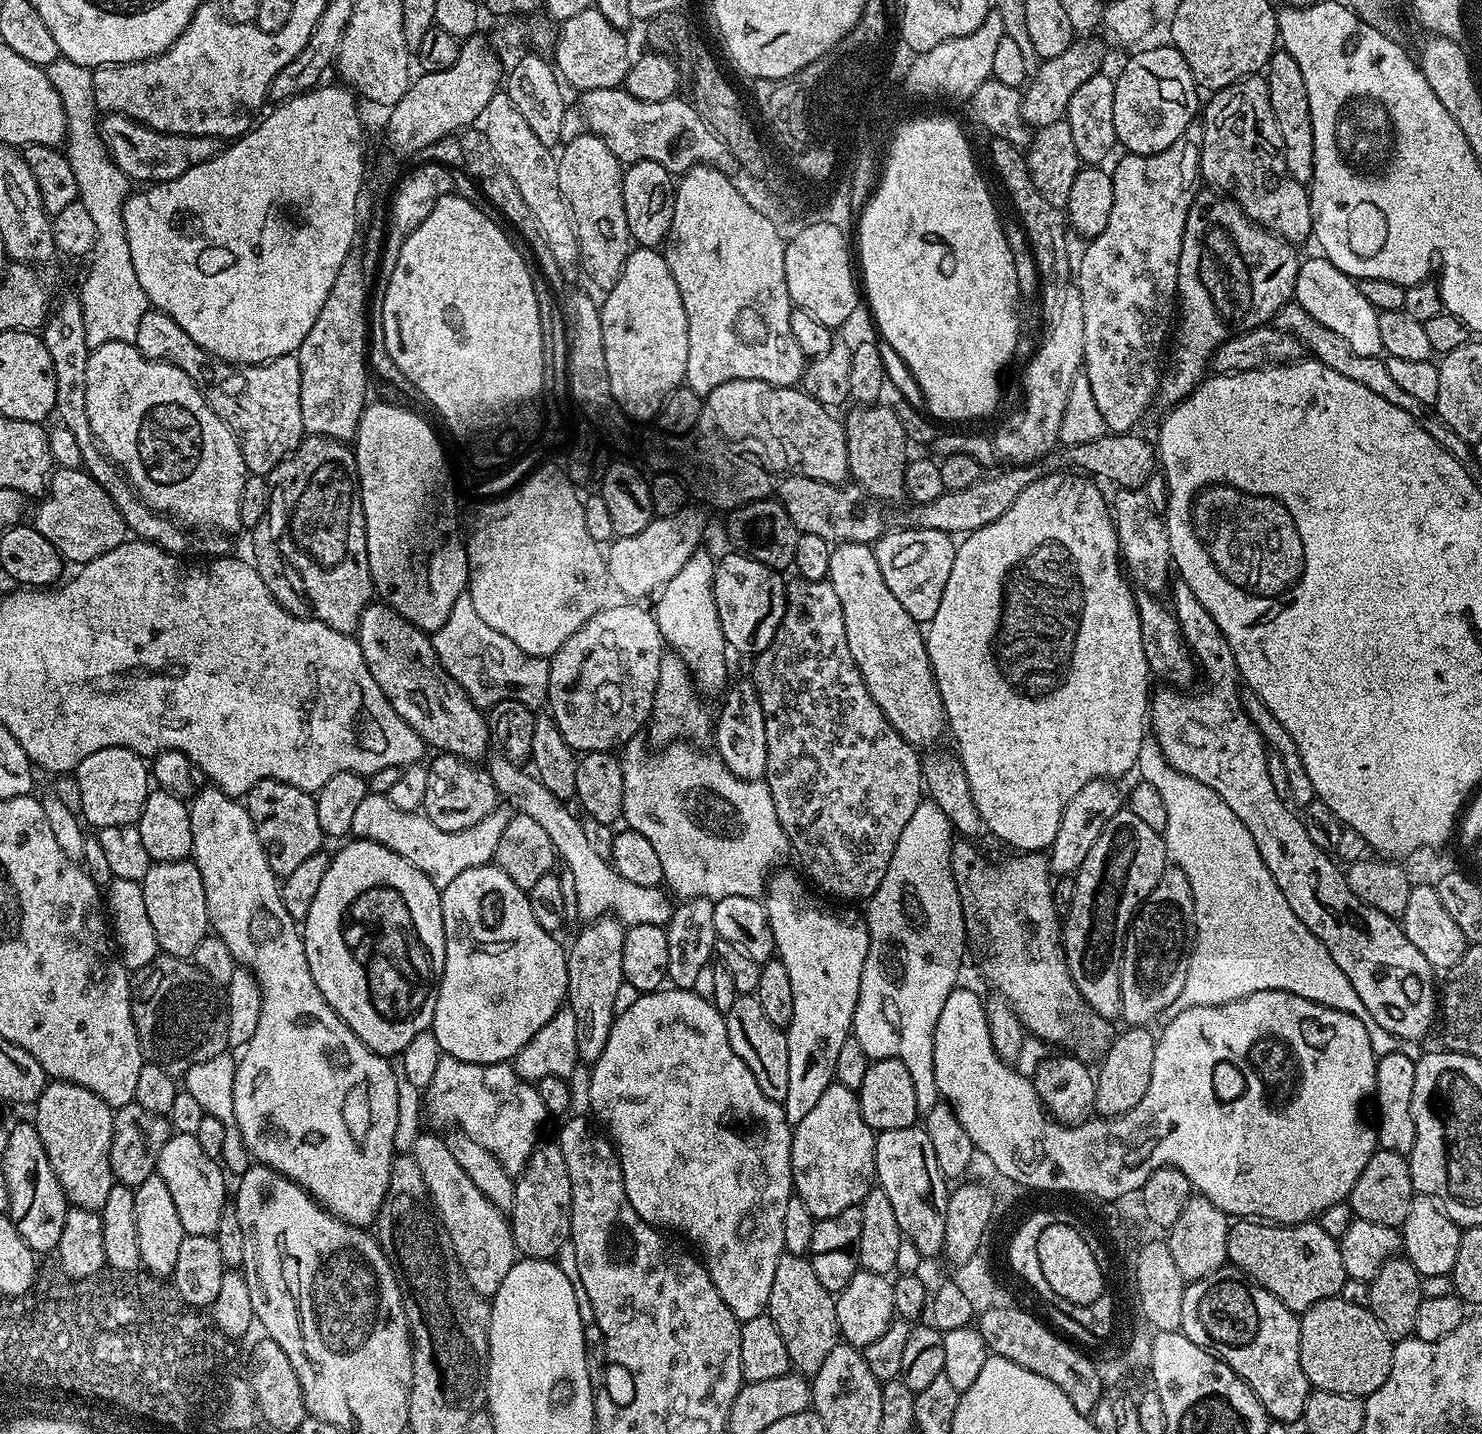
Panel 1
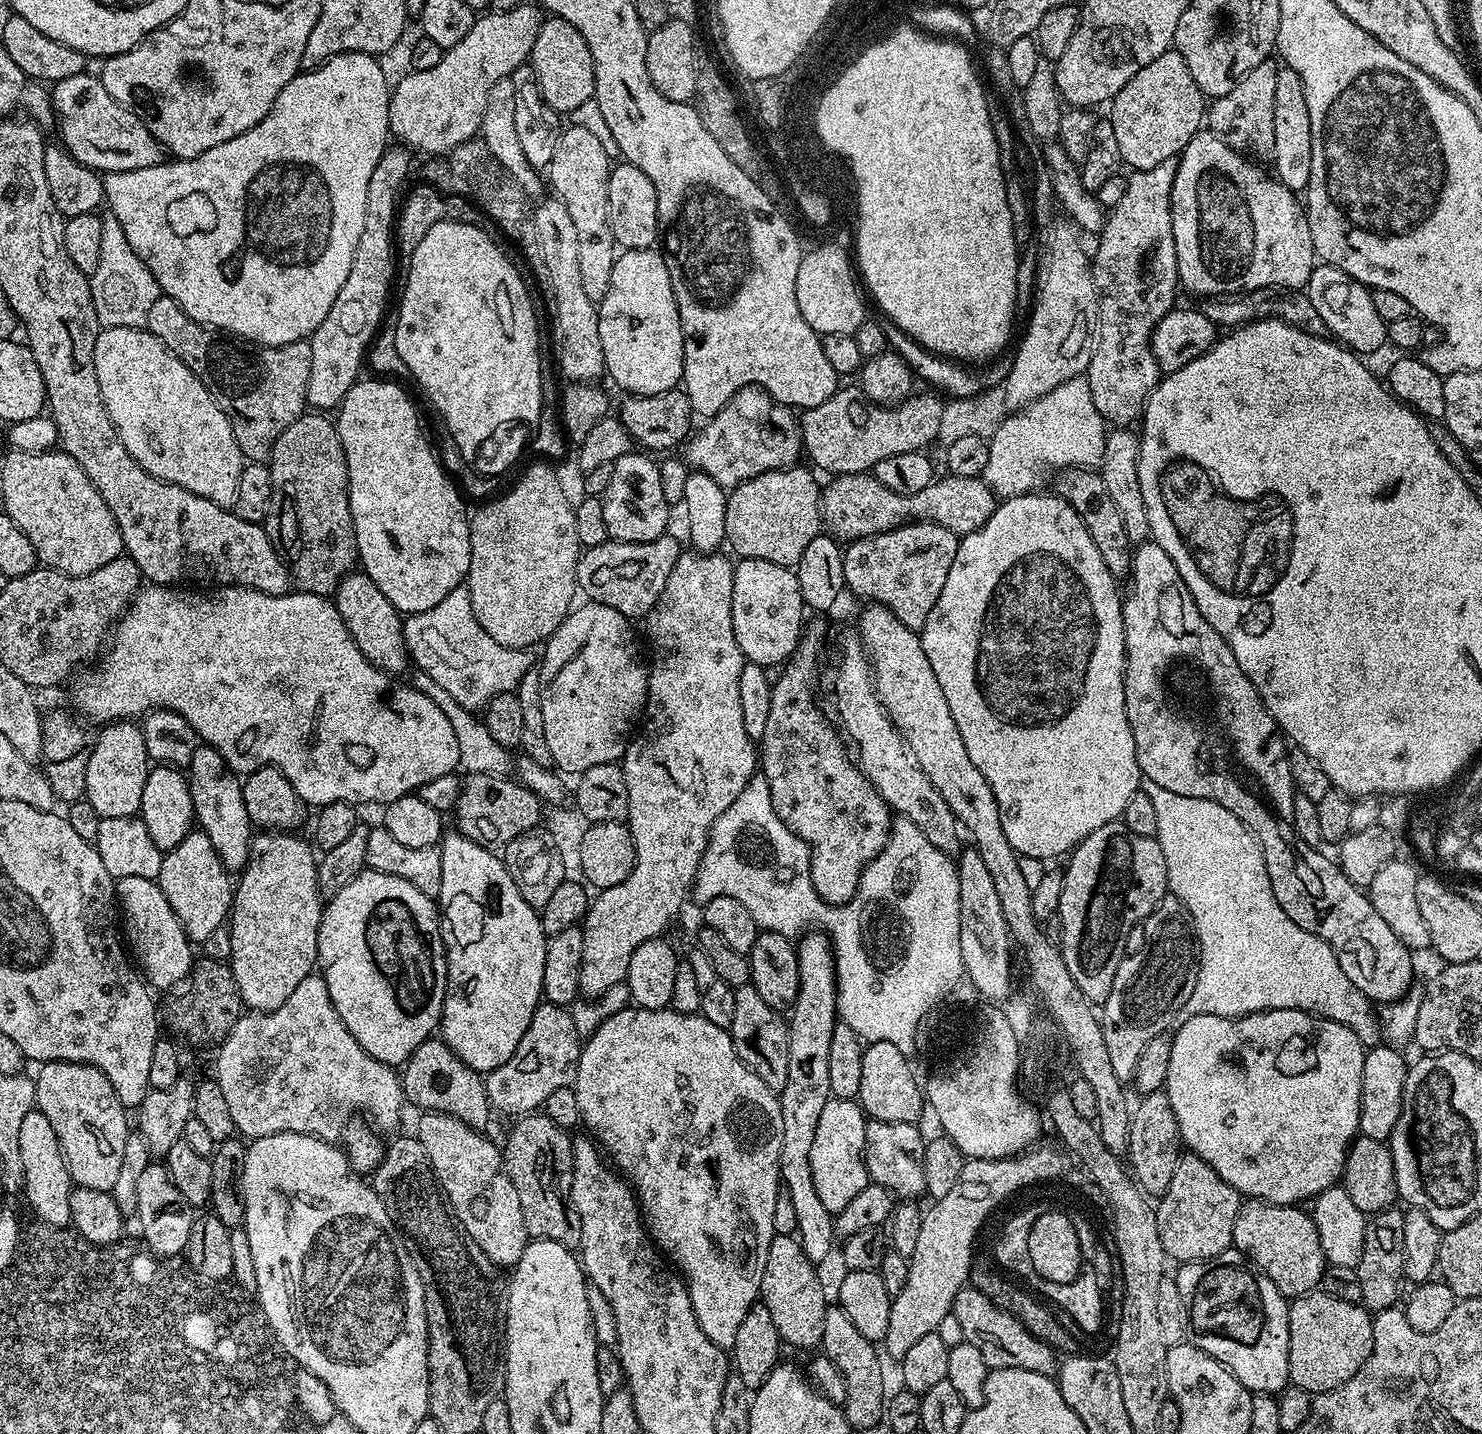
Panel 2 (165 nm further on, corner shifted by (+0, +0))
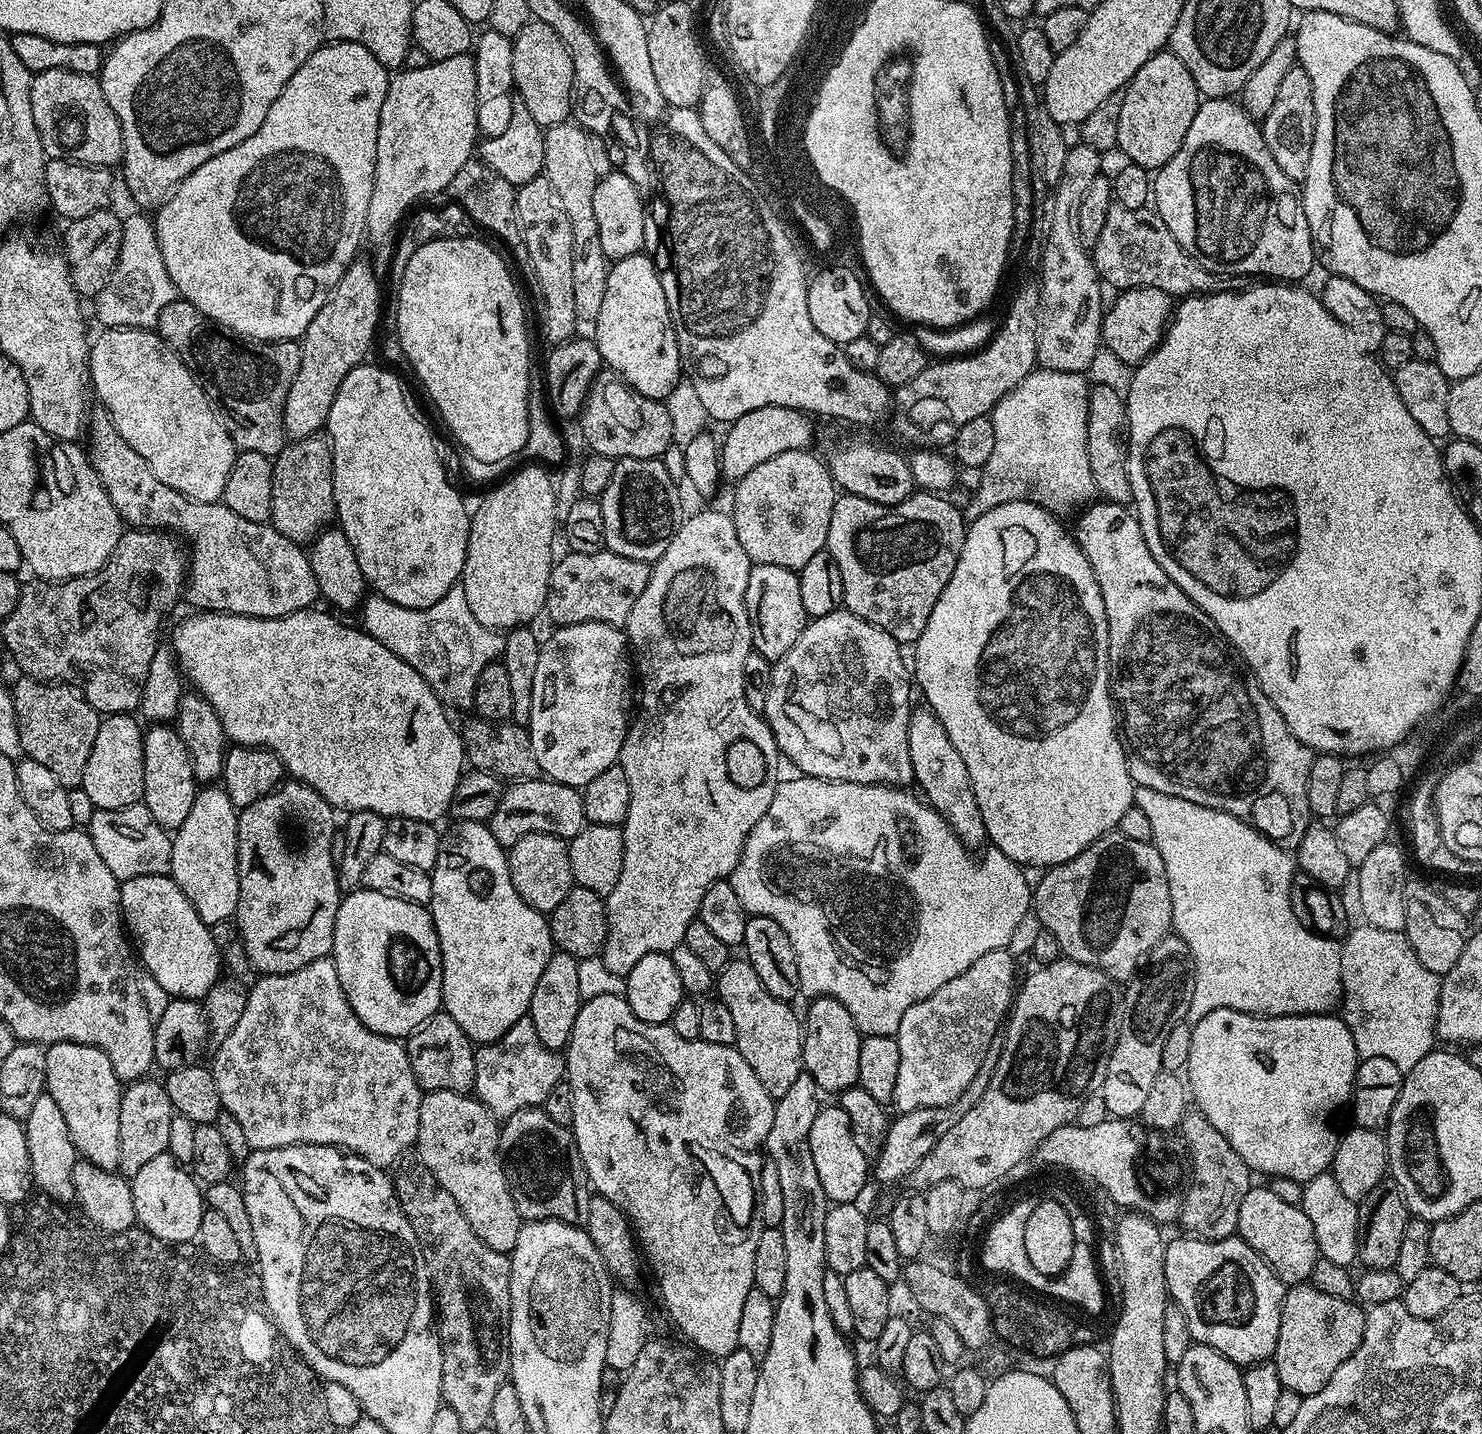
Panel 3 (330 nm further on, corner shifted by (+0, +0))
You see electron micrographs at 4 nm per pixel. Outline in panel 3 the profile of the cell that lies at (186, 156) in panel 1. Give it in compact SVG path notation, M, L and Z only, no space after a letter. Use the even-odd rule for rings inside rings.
M64 70L35 73L30 102L45 157L111 168L123 159L121 124L106 102L105 92L96 76Z

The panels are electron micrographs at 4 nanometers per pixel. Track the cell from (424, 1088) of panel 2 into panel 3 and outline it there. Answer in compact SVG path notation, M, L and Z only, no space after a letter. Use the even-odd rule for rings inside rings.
M435 1012L425 1024L407 1037L406 1047L410 1070L414 1070L414 1078L424 1092L450 1090L468 1094L473 1091L476 1048L462 1026L458 1026L458 1022L454 1022L448 1012Z

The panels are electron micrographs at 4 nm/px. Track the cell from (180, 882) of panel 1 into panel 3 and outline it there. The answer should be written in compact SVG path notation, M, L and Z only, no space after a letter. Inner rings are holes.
M204 786L194 798L194 806L190 806L190 814L186 814L186 822L175 829L172 836L172 871L171 878L175 884L190 898L190 906L198 910L198 918L210 926L218 922L232 920L238 906L238 890L240 889L240 867L236 851L238 850L238 809L230 802L223 787Z

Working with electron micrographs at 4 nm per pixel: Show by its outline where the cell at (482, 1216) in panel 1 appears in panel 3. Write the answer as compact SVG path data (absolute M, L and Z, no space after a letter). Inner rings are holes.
M450 1090L424 1092L418 1110L418 1138L414 1145L420 1151L419 1163L425 1164L438 1178L442 1190L458 1202L466 1214L470 1230L482 1238L490 1250L511 1254L518 1242L521 1218L508 1185L500 1155L500 1130L492 1111L475 1095Z

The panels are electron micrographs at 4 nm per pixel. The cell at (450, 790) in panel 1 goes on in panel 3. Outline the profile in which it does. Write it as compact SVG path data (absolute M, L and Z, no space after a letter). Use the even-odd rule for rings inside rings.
M547 778L521 780L511 786L513 788L503 789L498 810L494 810L490 821L494 838L498 838L500 844L510 846L518 842L518 838L526 838L526 834L535 832L548 832L551 836L559 836L567 842L586 827L581 789L571 788Z

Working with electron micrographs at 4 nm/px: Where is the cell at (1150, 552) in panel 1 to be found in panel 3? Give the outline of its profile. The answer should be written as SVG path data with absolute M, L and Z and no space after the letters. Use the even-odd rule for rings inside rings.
M1093 383L1088 390L1088 425L1086 426L1086 450L1090 453L1090 470L1094 474L1097 493L1107 503L1132 504L1132 487L1128 473L1128 413L1126 400L1112 384Z

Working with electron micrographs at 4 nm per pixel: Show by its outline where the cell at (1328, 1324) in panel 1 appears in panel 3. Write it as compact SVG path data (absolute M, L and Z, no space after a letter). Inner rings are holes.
M1315 1283L1291 1285L1284 1294L1278 1342L1272 1355L1282 1386L1294 1390L1301 1398L1318 1394L1318 1390L1330 1382L1330 1374L1358 1350L1365 1315L1365 1309L1359 1303L1322 1294Z

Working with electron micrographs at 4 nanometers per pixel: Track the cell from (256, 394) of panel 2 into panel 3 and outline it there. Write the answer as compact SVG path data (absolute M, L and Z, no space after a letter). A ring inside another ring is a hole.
M177 298L174 302L170 302L170 306L162 309L162 314L158 314L155 331L175 352L177 358L204 385L209 397L218 405L219 411L222 413L224 428L239 451L275 458L284 449L286 443L284 435L286 394L290 394L290 382L294 382L300 365L300 344L297 341L251 340L206 318L206 314L202 314L202 310L198 310L198 306L194 306L183 298Z

